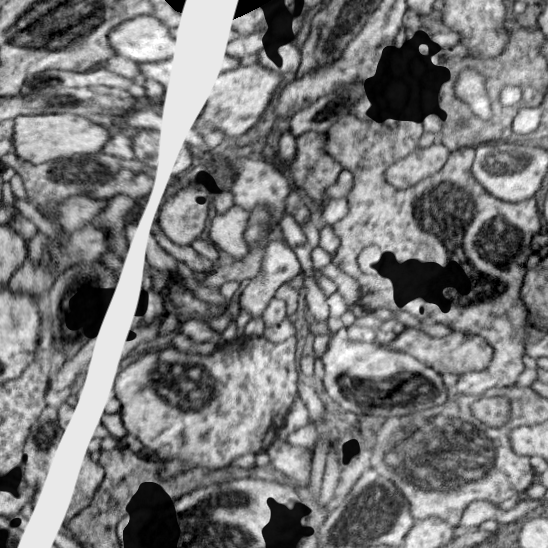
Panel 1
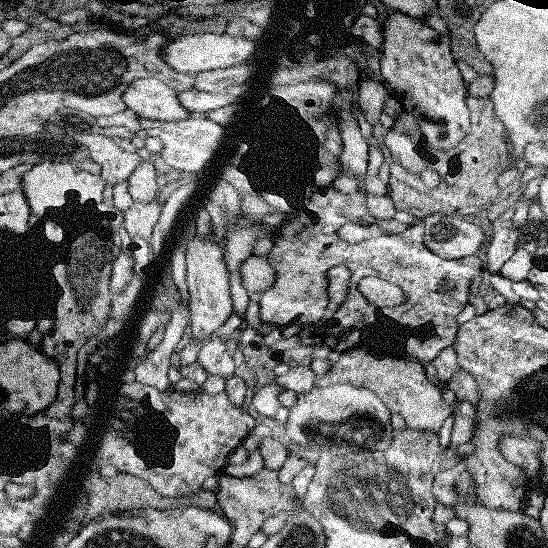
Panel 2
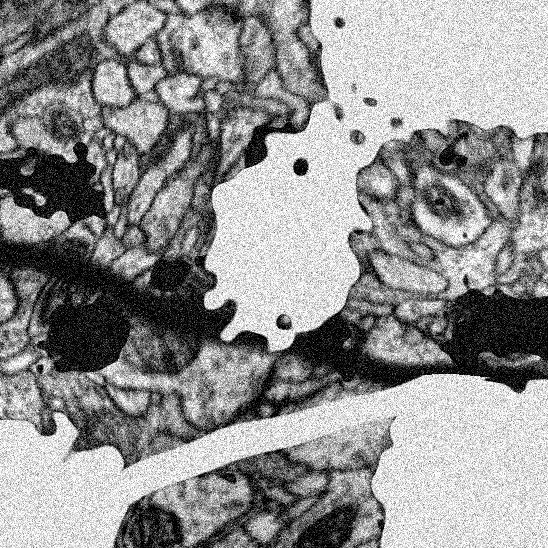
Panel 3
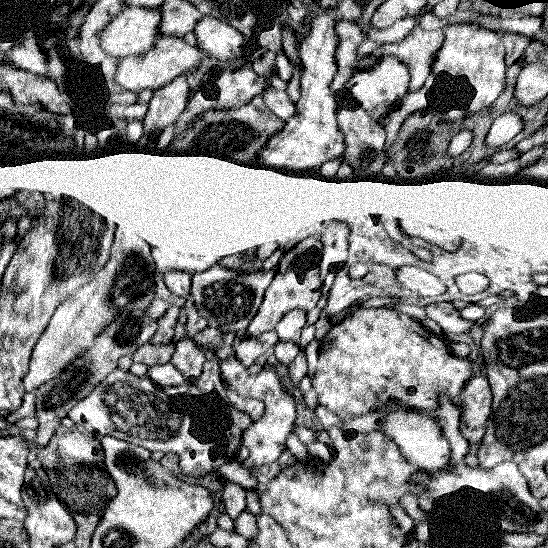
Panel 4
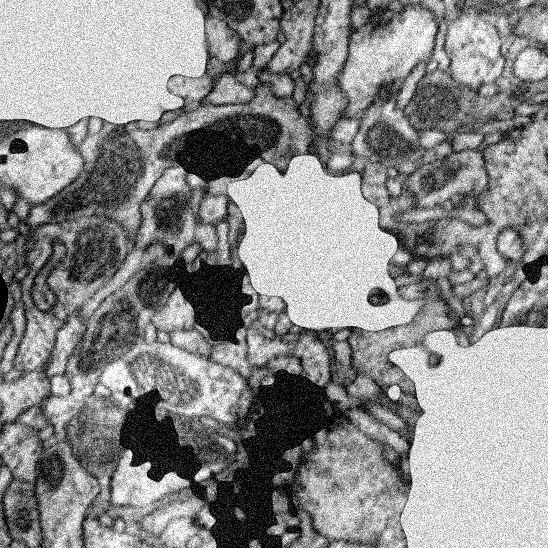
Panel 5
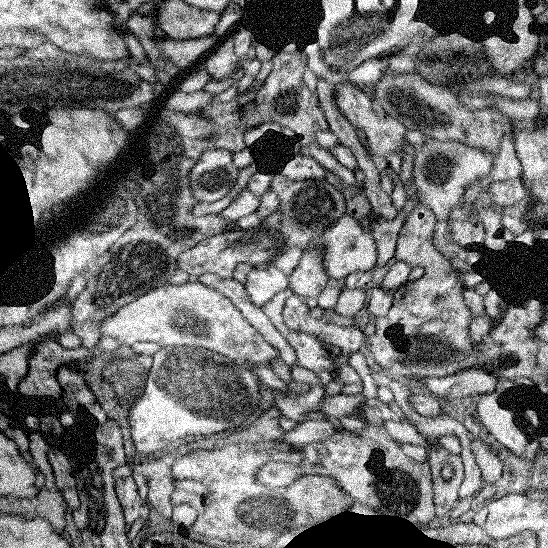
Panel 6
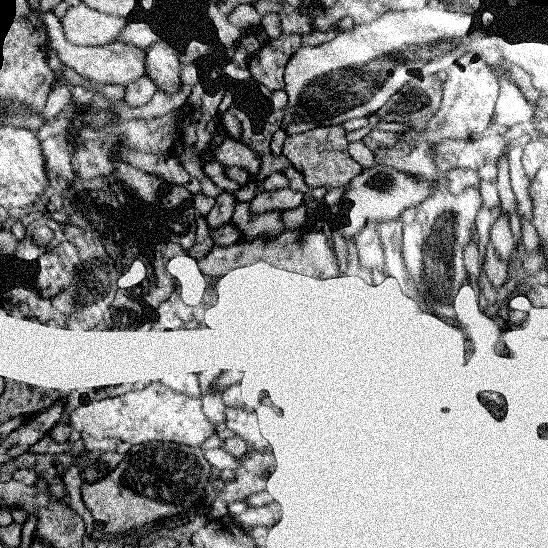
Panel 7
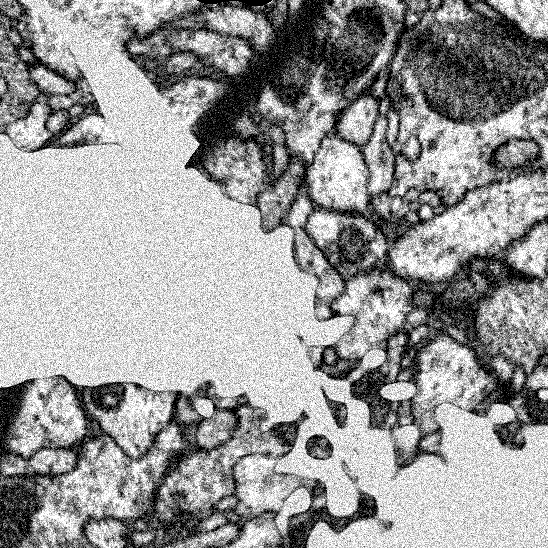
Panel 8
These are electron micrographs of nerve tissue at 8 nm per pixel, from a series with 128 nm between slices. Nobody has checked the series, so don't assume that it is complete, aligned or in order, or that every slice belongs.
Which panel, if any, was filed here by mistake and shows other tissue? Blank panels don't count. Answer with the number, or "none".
8

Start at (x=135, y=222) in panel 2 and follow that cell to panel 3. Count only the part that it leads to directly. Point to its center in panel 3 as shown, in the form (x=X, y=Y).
(x=180, y=149)

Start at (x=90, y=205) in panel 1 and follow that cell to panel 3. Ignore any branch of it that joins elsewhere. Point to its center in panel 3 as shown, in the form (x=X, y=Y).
(x=108, y=249)

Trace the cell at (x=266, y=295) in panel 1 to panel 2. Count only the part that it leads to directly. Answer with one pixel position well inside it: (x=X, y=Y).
(x=208, y=291)

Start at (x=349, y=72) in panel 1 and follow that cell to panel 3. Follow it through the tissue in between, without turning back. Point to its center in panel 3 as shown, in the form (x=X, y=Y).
(x=169, y=207)

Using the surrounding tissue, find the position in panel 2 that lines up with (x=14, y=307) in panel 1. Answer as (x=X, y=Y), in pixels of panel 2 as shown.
(x=47, y=355)

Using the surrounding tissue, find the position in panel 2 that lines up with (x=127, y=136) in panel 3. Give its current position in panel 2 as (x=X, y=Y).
(x=148, y=139)

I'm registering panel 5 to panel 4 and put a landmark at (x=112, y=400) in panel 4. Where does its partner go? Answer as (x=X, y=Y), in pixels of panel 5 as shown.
(x=143, y=366)

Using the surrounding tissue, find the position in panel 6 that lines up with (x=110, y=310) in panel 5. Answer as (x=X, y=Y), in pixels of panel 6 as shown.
(x=126, y=256)

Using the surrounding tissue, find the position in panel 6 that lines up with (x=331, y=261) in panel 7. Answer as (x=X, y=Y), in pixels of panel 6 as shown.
(x=368, y=252)

